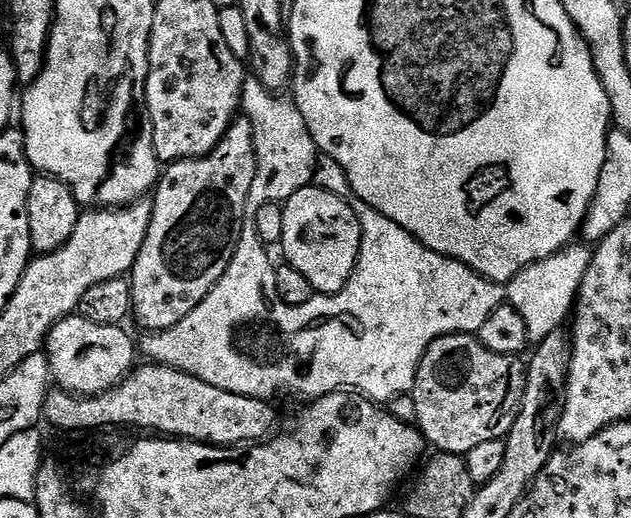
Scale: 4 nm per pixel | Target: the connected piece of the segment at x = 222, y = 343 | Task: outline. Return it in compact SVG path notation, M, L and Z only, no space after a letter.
M354 199L352 206L361 227L361 249L357 255L355 270L351 274L347 286L343 286L341 292L336 292L333 296L314 295L313 299L307 301L303 306L291 306L290 304L280 303L277 298L277 287L275 286L277 268L275 264L269 261L269 256L265 253L268 252L267 246L252 231L245 230L242 231L239 242L235 246L235 254L231 258L231 262L227 266L223 278L219 278L219 282L209 291L207 298L203 298L203 302L199 302L199 306L195 306L195 310L191 310L191 314L187 314L187 318L183 318L183 322L179 322L162 332L149 332L145 334L145 337L139 340L140 351L144 355L146 352L149 355L146 357L152 363L165 364L168 368L174 368L180 372L189 372L192 376L197 376L203 382L211 382L211 386L219 386L219 390L231 390L231 394L243 394L251 398L259 398L260 400L269 400L273 398L276 392L290 392L293 396L316 398L318 396L326 396L332 392L352 390L362 396L369 397L374 402L387 402L396 396L412 393L413 383L419 370L419 362L423 358L423 354L427 354L427 346L431 346L431 342L435 342L441 336L476 334L483 326L483 322L487 322L487 318L491 318L491 310L495 310L501 304L506 303L506 301L513 308L517 308L519 314L523 314L523 322L527 322L527 334L530 341L539 342L543 338L547 338L547 334L558 331L564 325L561 323L565 319L565 323L570 319L571 313L577 303L577 295L581 289L581 283L591 266L593 253L590 245L585 242L574 242L568 248L563 248L561 251L556 252L551 258L543 258L542 260L536 260L533 264L528 264L518 276L511 278L506 284L497 284L494 280L484 280L480 274L475 270L471 270L463 262L452 260L435 250L431 250L427 246L423 246L410 232L403 230L403 226L391 222L391 218L379 214L379 210L367 206L367 202Z

